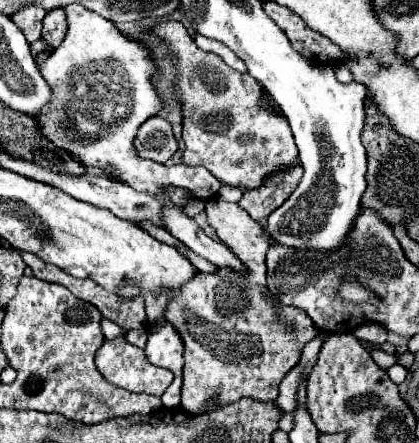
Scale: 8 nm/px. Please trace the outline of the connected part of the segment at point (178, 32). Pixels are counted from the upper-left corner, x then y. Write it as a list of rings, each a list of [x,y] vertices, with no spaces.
[[[161,21],[155,31],[175,51],[175,65],[179,67],[175,93],[183,103],[185,165],[201,165],[225,185],[255,189],[273,173],[299,163],[287,119],[265,109],[263,89],[253,77],[231,69],[213,53],[201,51],[179,21]]]

